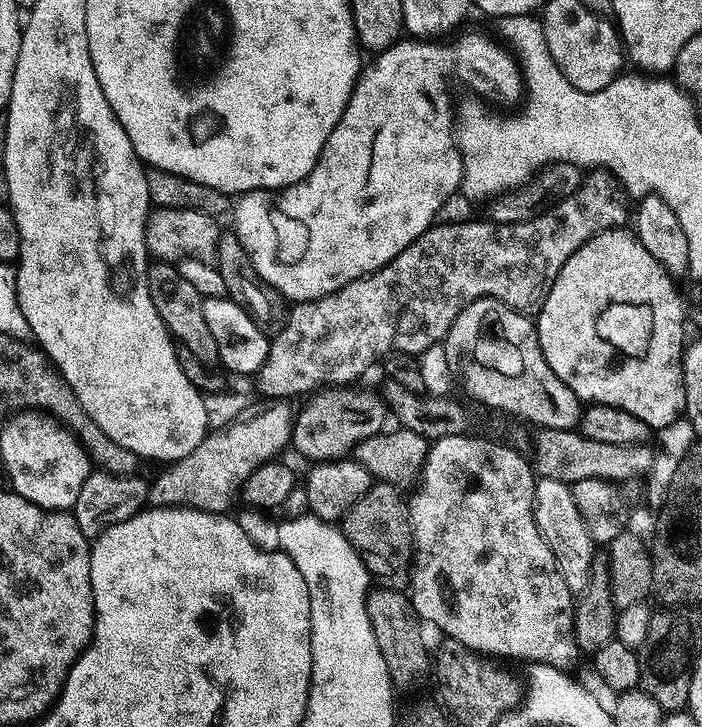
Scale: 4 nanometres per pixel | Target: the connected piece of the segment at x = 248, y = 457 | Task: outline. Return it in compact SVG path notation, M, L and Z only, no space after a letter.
M272 402L269 408L261 410L257 416L253 414L245 415L243 418L237 418L225 428L218 428L209 431L202 442L198 442L198 446L194 446L194 450L190 450L190 454L186 454L186 458L181 460L173 460L167 465L165 472L160 472L156 477L151 477L148 485L148 504L153 508L178 508L187 506L197 508L203 512L222 512L227 513L228 507L232 504L232 499L241 495L244 480L250 478L250 474L254 474L254 470L258 470L258 466L275 461L276 456L285 447L290 444L292 434L292 422L294 419L294 408L288 402Z

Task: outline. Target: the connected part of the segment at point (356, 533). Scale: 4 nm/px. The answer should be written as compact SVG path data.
M373 483L371 490L361 498L357 504L347 512L342 521L342 531L350 546L362 558L369 577L376 576L385 588L404 590L409 587L410 573L412 571L412 558L414 549L412 547L412 523L408 520L408 500L400 497L401 489L395 484Z

